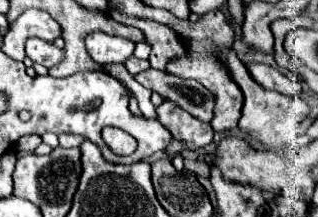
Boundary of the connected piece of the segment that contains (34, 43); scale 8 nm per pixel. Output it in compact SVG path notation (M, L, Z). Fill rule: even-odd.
M29 38L25 44L25 52L33 62L43 64L47 68L61 62L63 58L63 50L59 50L53 42L45 42L41 38Z

